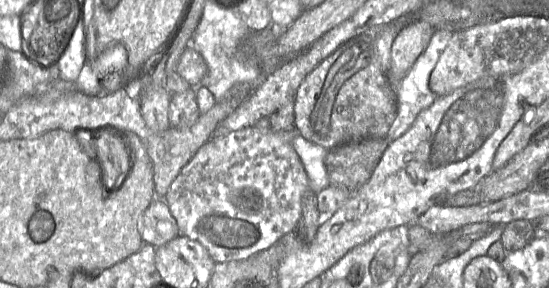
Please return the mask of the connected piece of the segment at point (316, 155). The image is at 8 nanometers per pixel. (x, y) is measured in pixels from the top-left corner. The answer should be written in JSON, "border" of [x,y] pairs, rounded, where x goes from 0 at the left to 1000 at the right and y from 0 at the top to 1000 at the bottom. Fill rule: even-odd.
{"border":[[[537,444],[506,465],[530,500],[545,542],[563,628],[563,656],[577,674],[596,653],[599,622],[592,549],[599,521],[557,490]]]}

